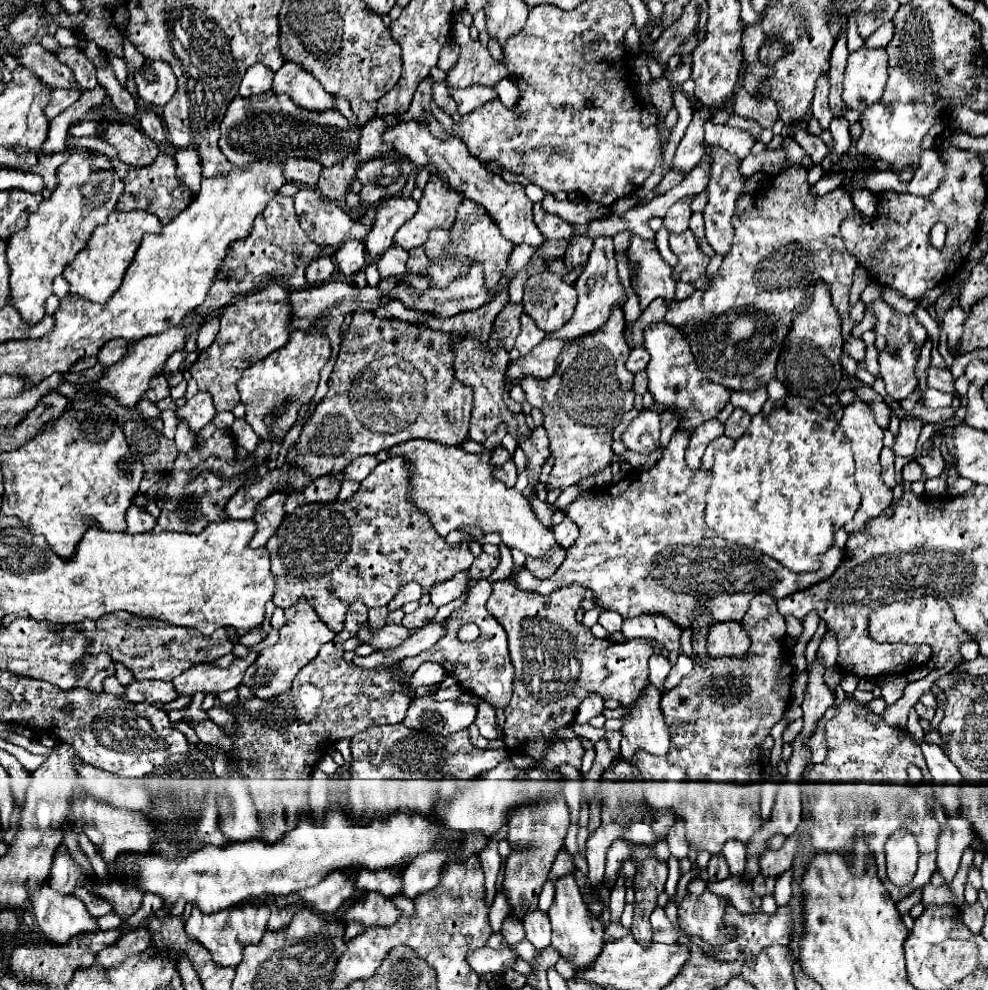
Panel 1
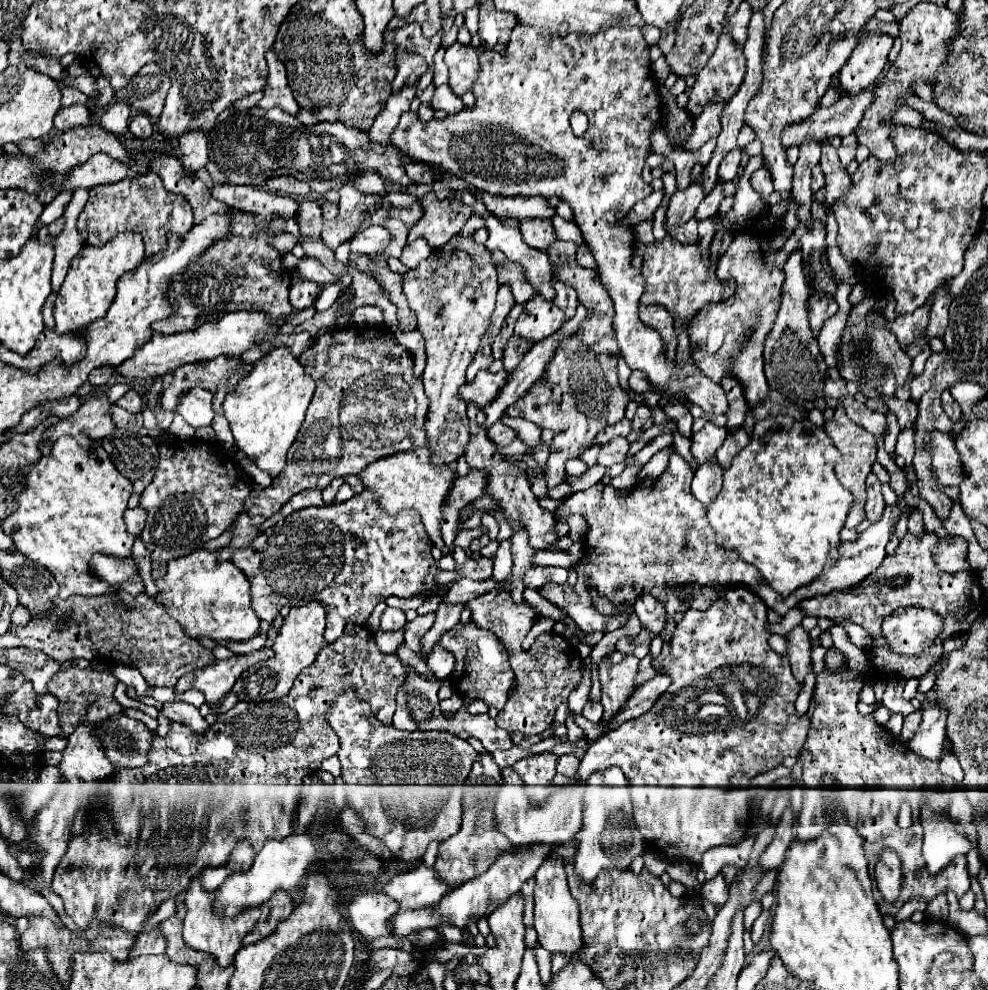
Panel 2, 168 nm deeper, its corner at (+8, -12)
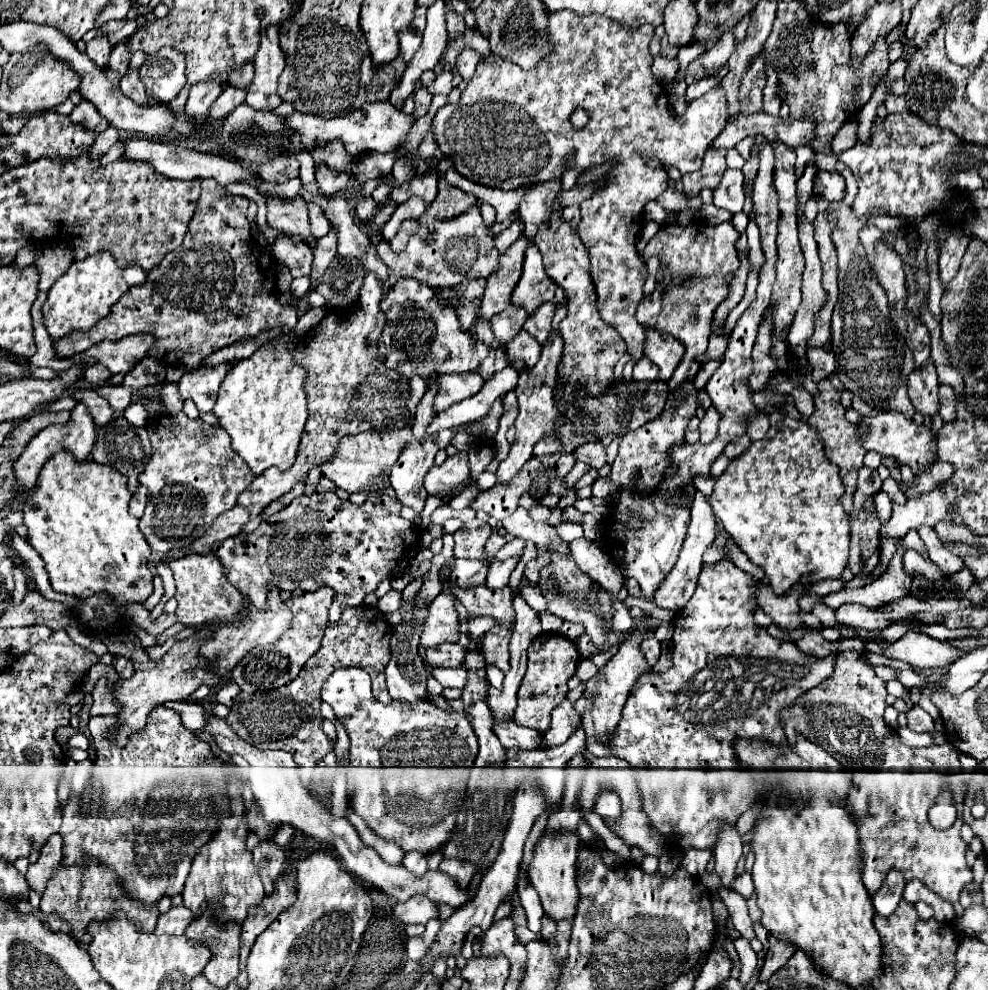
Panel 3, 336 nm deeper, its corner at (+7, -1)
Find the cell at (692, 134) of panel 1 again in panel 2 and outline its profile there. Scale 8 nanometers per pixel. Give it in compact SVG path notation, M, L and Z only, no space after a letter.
M712 101L704 107L704 111L696 117L696 125L692 131L692 141L688 141L686 149L700 149L708 139L720 133L720 117L728 101Z

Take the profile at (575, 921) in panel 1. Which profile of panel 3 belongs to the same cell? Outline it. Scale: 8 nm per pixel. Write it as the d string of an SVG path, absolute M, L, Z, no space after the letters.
M565 834L565 836L541 836L535 848L535 856L529 864L529 882L537 890L541 898L541 906L545 914L553 922L561 920L573 920L577 912L579 902L579 890L575 884L575 852L579 846L577 834Z

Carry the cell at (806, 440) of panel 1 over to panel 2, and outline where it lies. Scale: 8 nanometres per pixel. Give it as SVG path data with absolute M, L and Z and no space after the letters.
M784 415L768 417L756 423L750 445L742 449L724 471L722 491L708 509L708 521L718 535L718 543L724 549L738 551L742 561L754 565L766 583L782 597L812 583L826 565L834 565L840 557L840 531L852 505L852 495L834 475L834 465L836 447L828 441L824 429L812 425L808 419L796 421Z

